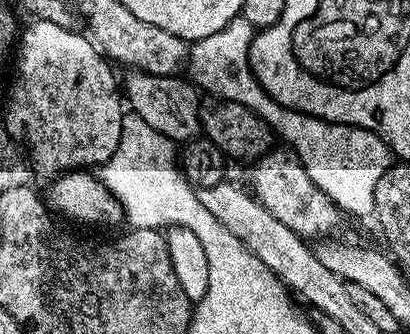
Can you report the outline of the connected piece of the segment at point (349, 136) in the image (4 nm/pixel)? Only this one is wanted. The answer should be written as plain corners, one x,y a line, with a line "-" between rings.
237,16
226,24
226,28
222,28
222,32
214,32
214,36
191,43
186,67
187,73
192,73
191,81
209,95
250,108
250,112
254,112
279,137
281,134
289,142
285,143
300,159
312,183
345,215
364,218
368,214
369,217
376,209
374,190
378,188
378,180
382,180
390,165
388,145
369,130
312,118
274,101
262,84
258,84
248,63
248,49
253,37
254,27
244,17

